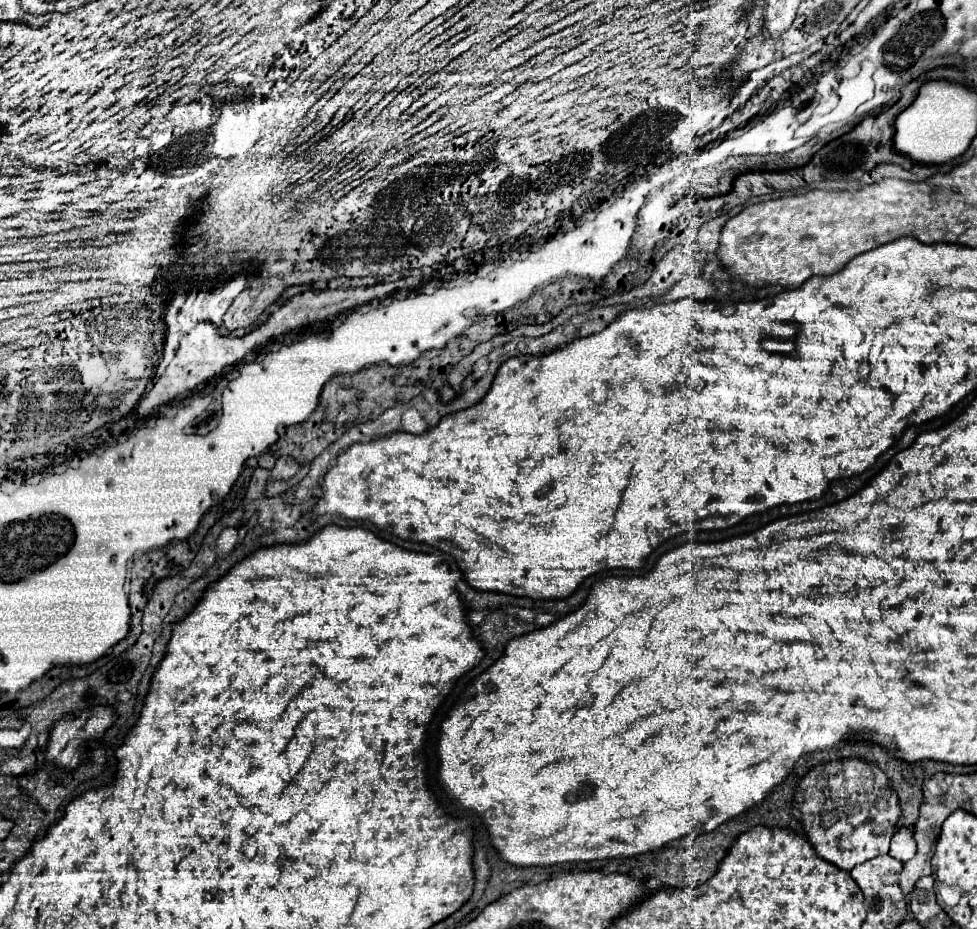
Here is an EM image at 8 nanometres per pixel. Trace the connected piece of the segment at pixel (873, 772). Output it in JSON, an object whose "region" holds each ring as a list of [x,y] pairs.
{"region":[[[852,758],[852,760],[838,760],[830,764],[820,764],[812,768],[800,782],[796,792],[796,808],[802,812],[802,824],[804,834],[816,848],[818,856],[832,862],[834,866],[842,870],[852,870],[856,864],[862,864],[866,860],[872,860],[876,856],[882,856],[888,852],[890,838],[896,832],[896,822],[900,818],[900,806],[898,796],[890,788],[886,774],[864,760]]]}

